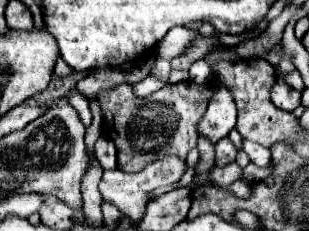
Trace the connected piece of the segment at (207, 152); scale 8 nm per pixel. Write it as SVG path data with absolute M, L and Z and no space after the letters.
M201 136L201 138L199 138L197 148L199 148L199 154L201 154L201 164L197 166L197 174L199 174L199 172L205 172L207 168L211 168L215 148L213 148L213 144L211 144L211 142L209 142L205 136Z

